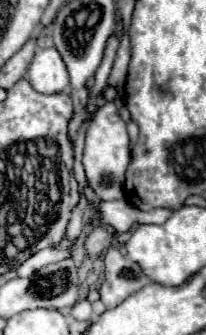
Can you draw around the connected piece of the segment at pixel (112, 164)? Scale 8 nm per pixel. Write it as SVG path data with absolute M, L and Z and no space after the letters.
M106 102L94 114L94 120L86 132L86 146L82 154L82 164L86 170L88 186L96 192L100 200L122 200L124 198L124 174L130 162L130 140L126 132L126 124L120 118L116 106Z

